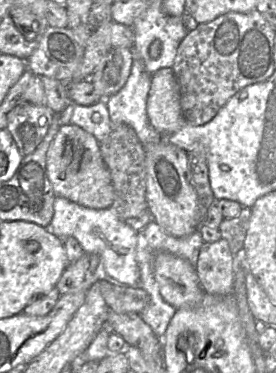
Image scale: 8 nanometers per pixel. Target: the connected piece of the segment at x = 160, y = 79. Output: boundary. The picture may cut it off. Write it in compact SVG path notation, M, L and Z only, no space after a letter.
M162 68L152 75L147 116L151 126L162 136L176 133L187 123L180 105L180 88L172 68Z

